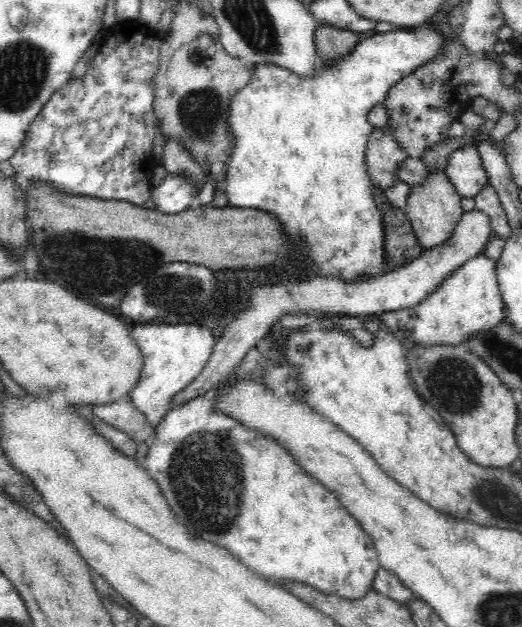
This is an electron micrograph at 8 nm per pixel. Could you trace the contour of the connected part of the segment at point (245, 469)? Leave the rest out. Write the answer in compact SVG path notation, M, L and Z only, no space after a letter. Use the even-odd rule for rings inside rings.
M210 390L190 400L184 407L174 408L169 411L159 423L153 444L149 447L148 453L144 458L147 473L158 483L163 495L167 497L171 509L177 513L175 517L189 529L191 535L199 535L201 539L205 539L209 543L215 543L215 545L221 545L221 547L228 549L247 568L275 585L285 587L289 582L307 584L325 594L337 595L349 601L365 597L365 594L374 587L375 576L381 569L373 538L358 526L358 522L341 506L341 502L335 498L335 494L329 492L315 478L309 476L281 445L272 441L271 438L265 438L257 430L245 428L241 423L233 421L231 417L223 413L214 413L212 408L215 401L216 391Z

